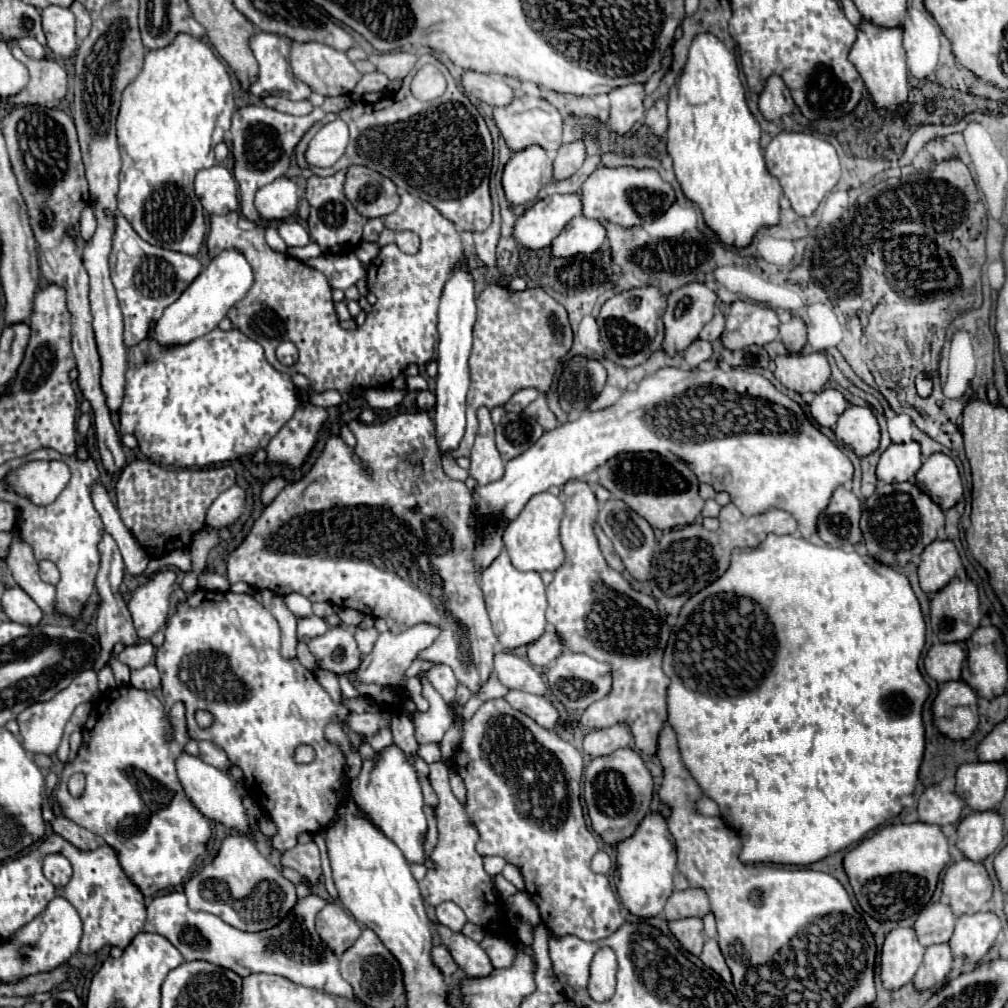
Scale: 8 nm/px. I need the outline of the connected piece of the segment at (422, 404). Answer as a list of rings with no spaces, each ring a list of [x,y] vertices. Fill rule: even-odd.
[[[423,390],[417,394],[417,406],[421,410],[431,410],[435,406],[435,394],[429,390]]]

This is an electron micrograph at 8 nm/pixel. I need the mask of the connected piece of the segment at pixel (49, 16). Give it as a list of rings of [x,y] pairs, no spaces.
[[[47,6],[43,12],[43,30],[47,36],[47,46],[53,54],[61,58],[71,58],[77,54],[79,42],[75,36],[75,16],[69,8]]]

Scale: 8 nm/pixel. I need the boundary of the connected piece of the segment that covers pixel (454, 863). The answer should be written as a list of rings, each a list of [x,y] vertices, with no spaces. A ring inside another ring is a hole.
[[[437,762],[437,764],[431,764],[429,768],[431,768],[429,782],[437,794],[437,800],[439,800],[435,806],[439,840],[431,852],[431,860],[437,864],[437,868],[429,870],[427,876],[419,882],[421,896],[431,906],[439,906],[443,900],[451,900],[463,908],[469,922],[485,926],[485,928],[491,926],[491,922],[503,922],[501,914],[493,914],[493,912],[501,910],[501,906],[497,904],[497,898],[493,894],[495,892],[493,878],[483,870],[483,858],[475,850],[479,834],[475,828],[471,828],[471,822],[469,822],[467,814],[463,812],[463,806],[451,792],[447,766]]]

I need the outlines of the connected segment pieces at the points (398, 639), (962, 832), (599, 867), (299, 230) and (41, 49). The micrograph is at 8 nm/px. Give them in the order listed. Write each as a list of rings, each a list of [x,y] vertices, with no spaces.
[[[427,622],[417,624],[417,626],[413,626],[413,628],[409,628],[409,630],[401,632],[401,634],[393,634],[393,632],[379,634],[373,652],[367,654],[363,658],[363,662],[361,662],[361,668],[357,672],[357,678],[361,682],[369,682],[369,684],[371,682],[375,682],[375,684],[399,684],[399,686],[403,686],[403,690],[407,690],[407,694],[411,696],[411,700],[415,702],[415,706],[419,710],[427,710],[429,704],[427,704],[425,698],[421,698],[421,684],[419,682],[413,682],[411,678],[407,678],[405,672],[411,666],[411,662],[417,658],[417,654],[423,648],[429,648],[437,640],[439,634],[441,634],[441,628],[435,626],[435,624],[427,624]]]
[[[997,810],[971,812],[957,826],[957,848],[969,860],[983,860],[991,856],[1003,842],[1005,826]]]
[[[599,850],[599,852],[593,856],[593,860],[591,860],[591,868],[593,868],[593,872],[607,874],[609,868],[611,868],[611,858],[609,858],[609,854],[607,854],[605,850]]]
[[[281,222],[281,224],[277,226],[277,232],[279,232],[279,236],[283,238],[283,242],[287,244],[287,248],[307,246],[307,244],[311,242],[309,232],[307,232],[299,222]]]
[[[25,36],[23,40],[17,40],[17,46],[19,46],[29,58],[41,60],[41,58],[45,58],[45,54],[47,54],[45,46],[41,46],[41,44],[39,44],[35,38],[31,38],[31,36]]]

